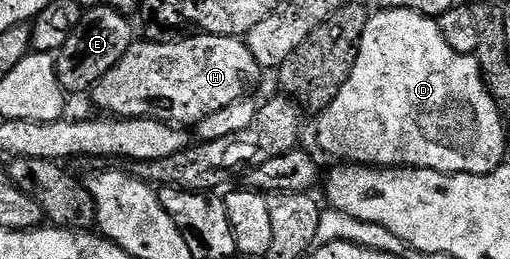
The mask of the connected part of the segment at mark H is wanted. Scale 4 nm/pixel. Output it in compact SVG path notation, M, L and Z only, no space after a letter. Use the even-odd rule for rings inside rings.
M198 32L197 37L186 36L179 43L155 43L144 39L138 40L125 52L123 59L103 75L91 90L93 101L102 109L102 114L112 115L117 119L131 117L152 117L154 121L168 121L178 127L193 127L198 121L231 107L231 103L242 100L245 93L263 76L259 63L240 37L220 37L214 33Z

